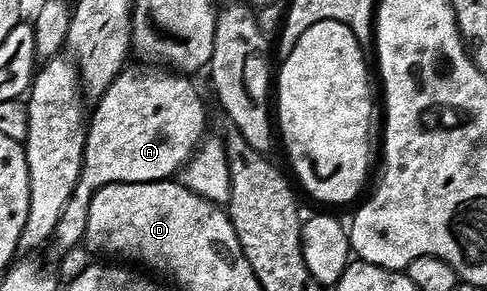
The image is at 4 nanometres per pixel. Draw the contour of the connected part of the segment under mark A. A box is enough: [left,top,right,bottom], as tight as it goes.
[52,65,207,252]

